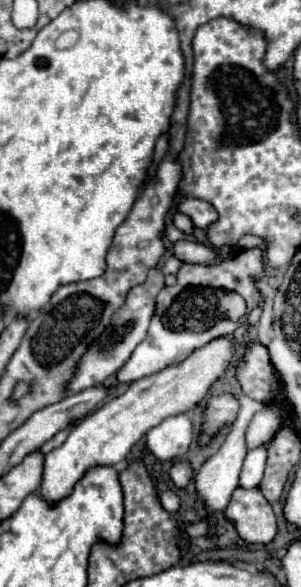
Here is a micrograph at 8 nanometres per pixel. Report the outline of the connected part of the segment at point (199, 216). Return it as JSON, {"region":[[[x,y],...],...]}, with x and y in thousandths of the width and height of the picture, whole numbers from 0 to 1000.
{"region":[[[658,337],[611,341],[591,358],[625,365],[645,378],[645,388],[658,388],[658,392],[684,392],[698,382],[711,382],[724,375],[724,361],[711,358],[711,351],[698,351],[678,341],[658,341]]]}

